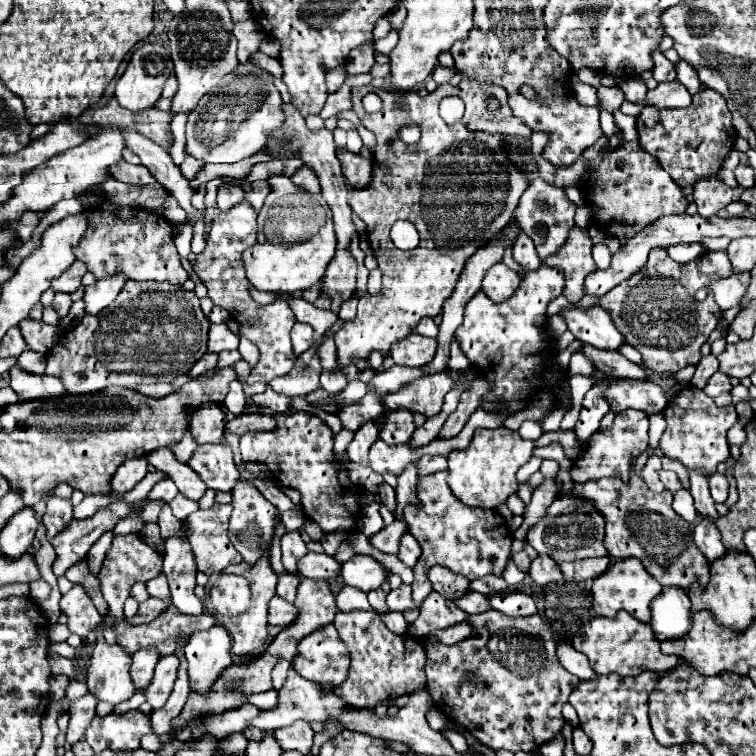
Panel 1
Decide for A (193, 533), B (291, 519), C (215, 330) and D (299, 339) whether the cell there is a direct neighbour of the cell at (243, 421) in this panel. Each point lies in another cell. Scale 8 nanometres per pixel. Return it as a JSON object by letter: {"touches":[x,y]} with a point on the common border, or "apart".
{"A":"apart","B":"apart","C":"apart","D":"apart"}

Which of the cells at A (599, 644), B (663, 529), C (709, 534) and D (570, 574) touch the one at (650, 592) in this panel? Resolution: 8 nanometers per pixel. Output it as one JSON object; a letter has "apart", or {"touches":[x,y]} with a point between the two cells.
{"A":{"touches":[628,612]},"B":{"touches":[642,566]},"C":"apart","D":{"touches":[604,571]}}

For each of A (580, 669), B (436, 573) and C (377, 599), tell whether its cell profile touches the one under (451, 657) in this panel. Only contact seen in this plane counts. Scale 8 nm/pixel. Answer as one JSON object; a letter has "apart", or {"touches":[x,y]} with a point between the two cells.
{"A":{"touches":[562,664]},"B":"apart","C":"apart"}

